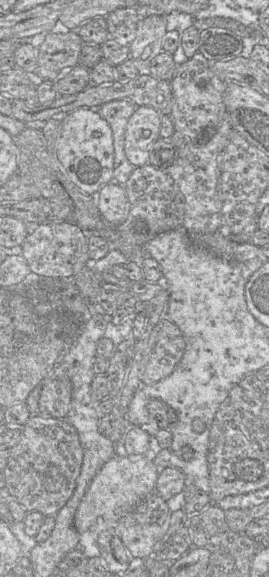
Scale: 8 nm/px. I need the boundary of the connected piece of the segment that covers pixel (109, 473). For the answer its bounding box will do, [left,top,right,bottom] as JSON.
[75,439,160,533]

